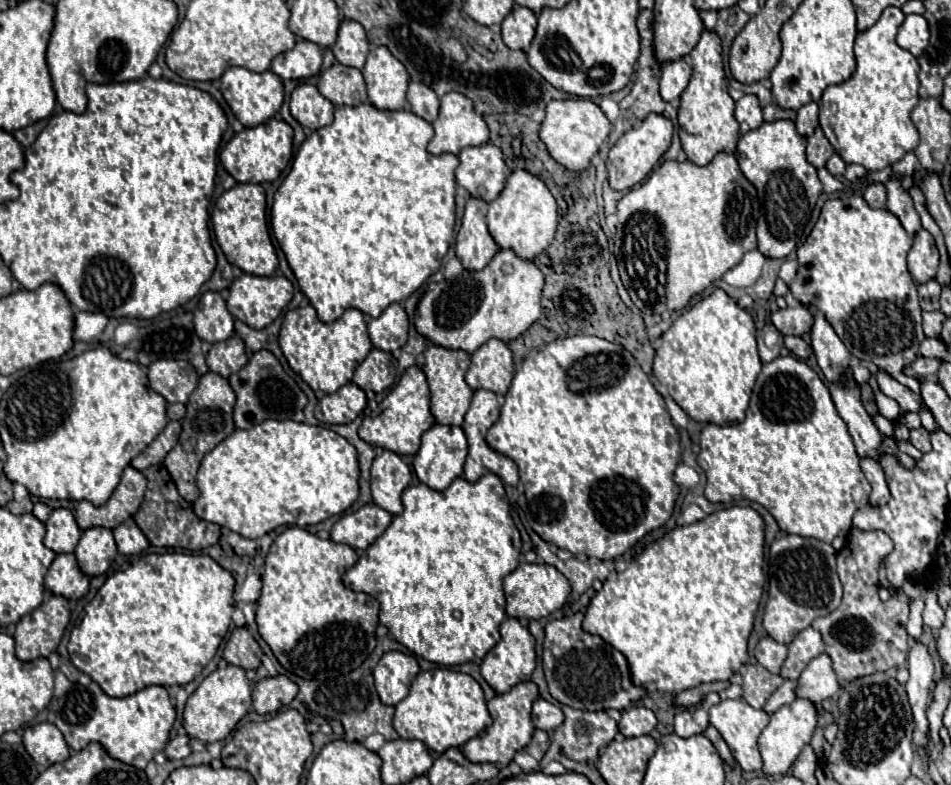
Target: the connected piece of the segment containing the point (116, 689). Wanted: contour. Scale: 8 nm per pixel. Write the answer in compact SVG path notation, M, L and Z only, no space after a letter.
M163 553L163 555L145 555L141 557L135 565L131 565L125 571L117 571L113 573L103 587L97 591L95 599L91 603L87 603L85 607L85 615L81 619L81 623L71 631L71 639L69 639L69 659L71 663L83 671L85 675L89 675L109 697L127 697L135 691L141 691L149 685L161 685L161 687L171 687L171 685L185 685L189 681L193 681L203 667L215 657L227 629L231 623L231 613L235 609L235 601L233 601L233 587L235 587L235 579L229 571L225 571L221 565L217 565L209 555L185 555L185 553Z

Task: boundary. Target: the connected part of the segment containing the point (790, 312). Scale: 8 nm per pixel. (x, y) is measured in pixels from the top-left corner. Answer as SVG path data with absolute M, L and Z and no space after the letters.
M793 305L787 309L779 309L777 313L771 315L771 323L775 329L785 337L785 335L797 335L803 337L807 331L811 331L813 317L803 305Z

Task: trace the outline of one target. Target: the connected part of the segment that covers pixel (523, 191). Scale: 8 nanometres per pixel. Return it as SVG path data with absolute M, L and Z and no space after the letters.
M521 169L513 171L507 177L501 195L489 203L487 227L491 237L501 249L511 249L519 259L533 261L553 241L555 227L557 227L557 203L541 179Z

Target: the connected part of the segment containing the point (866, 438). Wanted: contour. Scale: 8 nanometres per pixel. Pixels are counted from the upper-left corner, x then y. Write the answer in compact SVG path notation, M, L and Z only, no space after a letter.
M853 379L853 387L841 387L841 383L827 383L831 399L841 415L841 419L847 423L849 433L855 441L855 449L859 457L875 457L879 459L879 443L881 433L873 425L871 417L867 415L863 403L861 403L861 389L857 381Z

